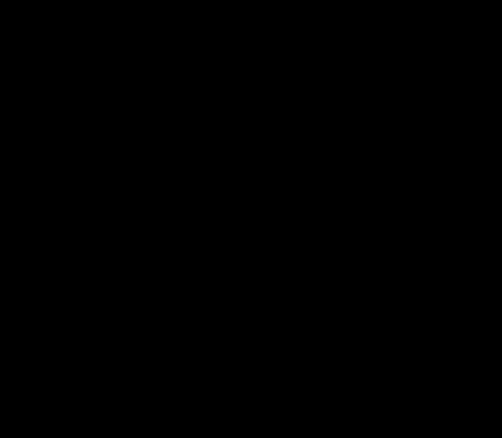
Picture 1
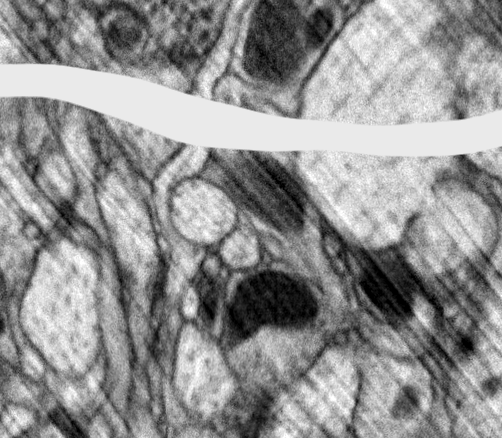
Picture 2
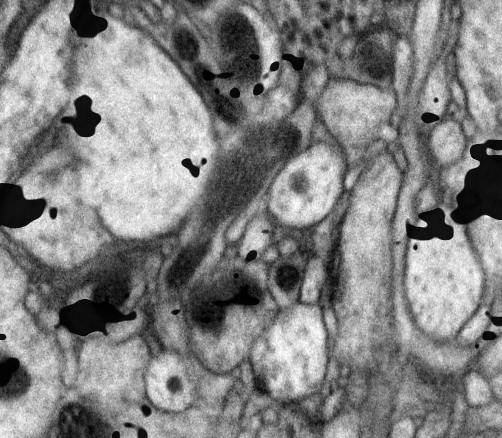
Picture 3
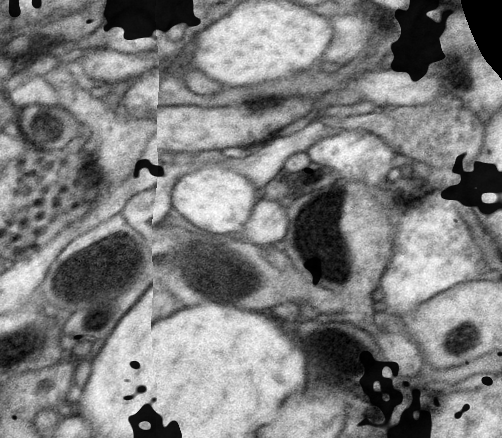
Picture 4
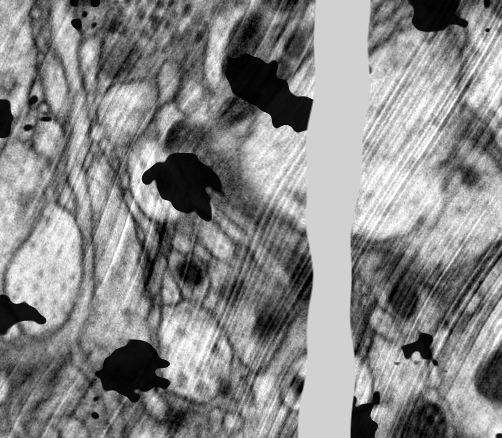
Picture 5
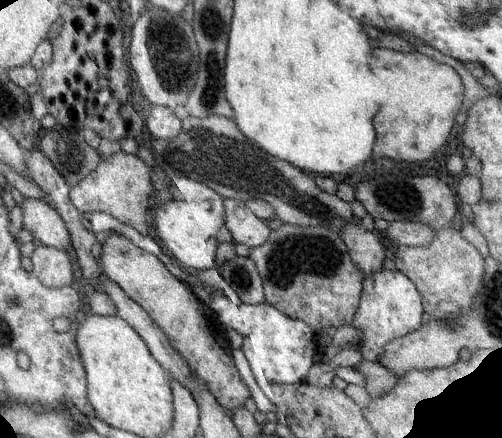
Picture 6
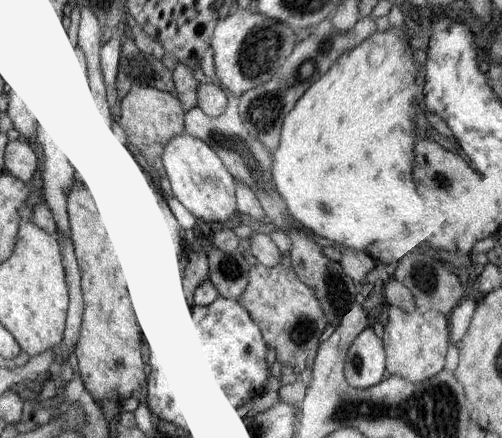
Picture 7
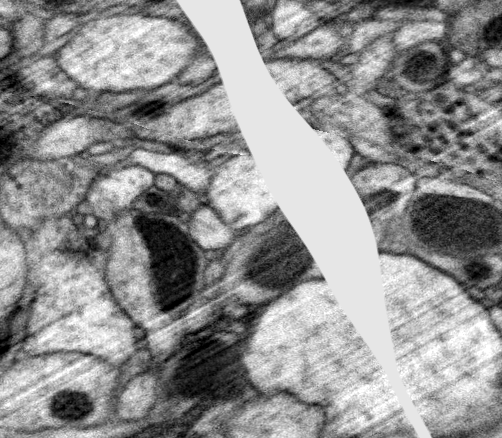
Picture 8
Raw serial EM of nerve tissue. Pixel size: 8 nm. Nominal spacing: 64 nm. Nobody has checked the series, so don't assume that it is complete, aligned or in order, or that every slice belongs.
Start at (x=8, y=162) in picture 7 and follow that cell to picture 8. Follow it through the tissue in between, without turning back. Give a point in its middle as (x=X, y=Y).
(x=289, y=19)

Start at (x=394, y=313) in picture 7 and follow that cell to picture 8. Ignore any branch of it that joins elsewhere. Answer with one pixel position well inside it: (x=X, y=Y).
(x=68, y=389)

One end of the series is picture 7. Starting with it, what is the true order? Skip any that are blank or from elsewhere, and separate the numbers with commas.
7, 5, 3, 6, 2, 4, 8

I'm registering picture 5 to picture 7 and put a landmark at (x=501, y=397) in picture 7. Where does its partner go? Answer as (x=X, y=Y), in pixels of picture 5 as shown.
(x=485, y=414)

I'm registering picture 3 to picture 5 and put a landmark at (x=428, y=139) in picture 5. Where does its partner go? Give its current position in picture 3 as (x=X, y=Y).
(x=102, y=138)

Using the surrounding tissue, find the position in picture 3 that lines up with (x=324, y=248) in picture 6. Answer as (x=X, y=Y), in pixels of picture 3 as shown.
(x=201, y=296)

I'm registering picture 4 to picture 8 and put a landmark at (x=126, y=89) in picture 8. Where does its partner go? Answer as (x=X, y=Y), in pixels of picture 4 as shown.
(x=277, y=78)

